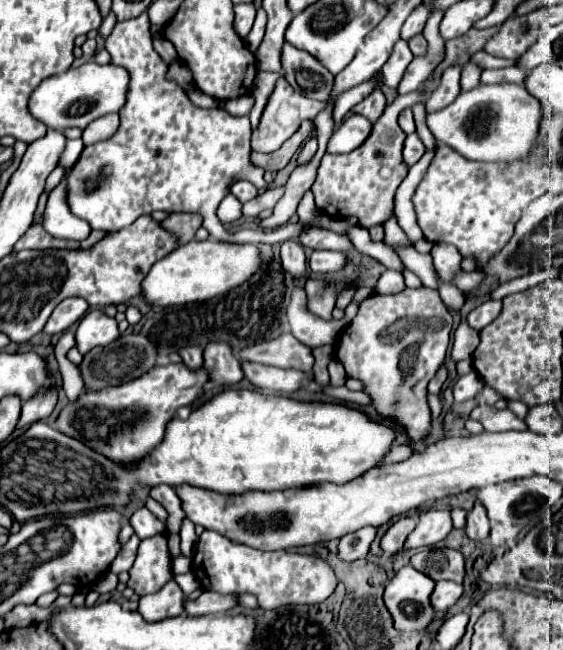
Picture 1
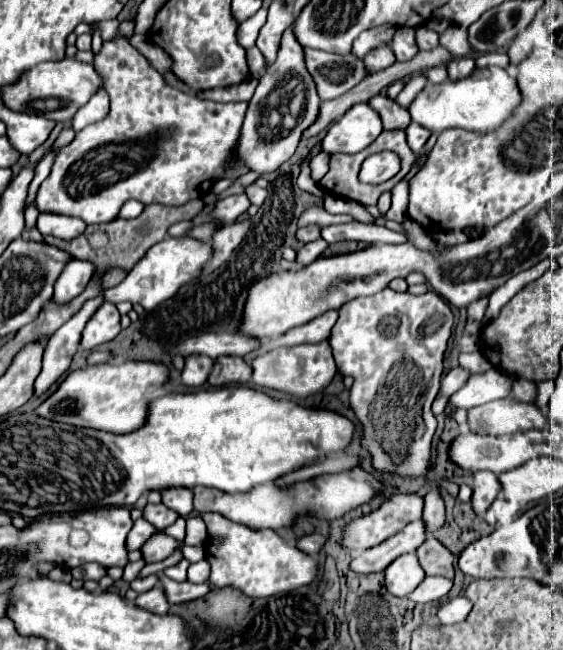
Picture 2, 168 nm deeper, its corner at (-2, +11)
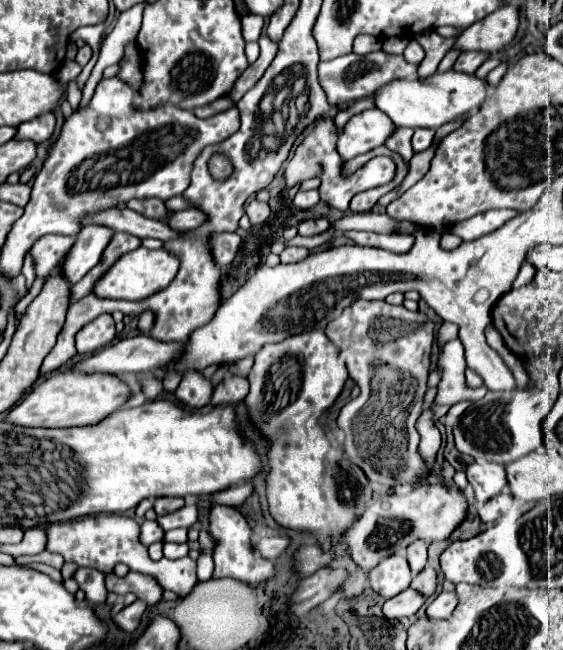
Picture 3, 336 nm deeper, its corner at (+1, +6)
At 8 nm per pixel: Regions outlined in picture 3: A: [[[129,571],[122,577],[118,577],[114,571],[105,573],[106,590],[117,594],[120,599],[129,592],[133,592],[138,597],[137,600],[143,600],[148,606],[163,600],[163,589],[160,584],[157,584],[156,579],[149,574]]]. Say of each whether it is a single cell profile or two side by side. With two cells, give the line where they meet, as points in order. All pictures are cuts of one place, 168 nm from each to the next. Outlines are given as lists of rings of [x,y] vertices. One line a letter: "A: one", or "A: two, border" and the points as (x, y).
A: one

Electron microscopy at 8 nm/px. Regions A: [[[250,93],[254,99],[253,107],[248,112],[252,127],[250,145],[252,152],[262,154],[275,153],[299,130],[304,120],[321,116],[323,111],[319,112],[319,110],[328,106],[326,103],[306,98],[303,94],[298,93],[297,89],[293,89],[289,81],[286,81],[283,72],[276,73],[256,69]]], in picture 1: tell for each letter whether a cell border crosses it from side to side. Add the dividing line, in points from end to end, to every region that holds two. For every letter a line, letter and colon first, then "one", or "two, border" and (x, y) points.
A: two, border (280, 73), (260, 113), (258, 124), (252, 129)

